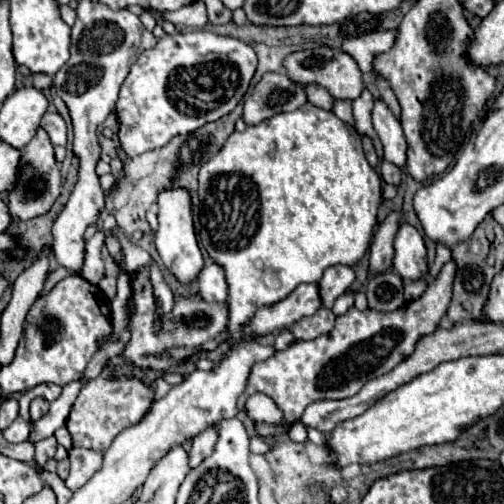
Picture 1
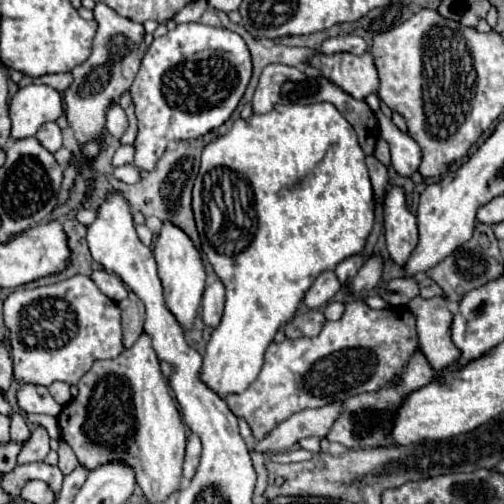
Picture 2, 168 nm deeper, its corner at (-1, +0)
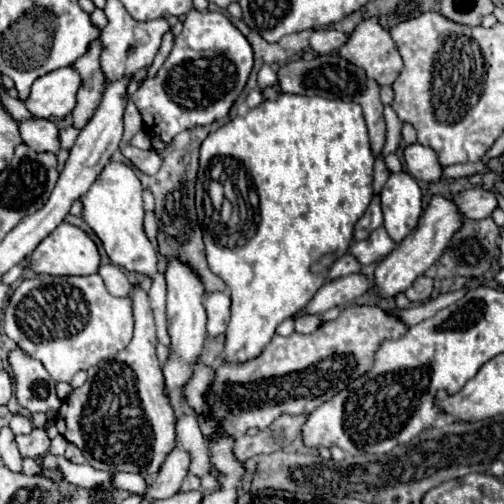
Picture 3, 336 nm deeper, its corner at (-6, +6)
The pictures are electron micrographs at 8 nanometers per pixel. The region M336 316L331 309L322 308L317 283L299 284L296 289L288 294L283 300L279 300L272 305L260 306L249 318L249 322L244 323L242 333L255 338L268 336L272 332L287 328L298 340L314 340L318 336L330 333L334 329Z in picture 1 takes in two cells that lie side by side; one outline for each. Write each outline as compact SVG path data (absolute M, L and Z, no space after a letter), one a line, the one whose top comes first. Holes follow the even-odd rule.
M317 283L314 284L299 284L296 289L288 294L283 300L279 300L272 305L260 306L254 312L254 315L249 318L249 322L244 323L242 333L255 338L260 336L268 336L272 332L280 329L290 329L296 322L302 318L312 316L321 307L321 300Z
M320 307L315 314L302 318L289 330L294 334L296 341L314 340L318 336L330 333L334 329L336 318L331 309Z

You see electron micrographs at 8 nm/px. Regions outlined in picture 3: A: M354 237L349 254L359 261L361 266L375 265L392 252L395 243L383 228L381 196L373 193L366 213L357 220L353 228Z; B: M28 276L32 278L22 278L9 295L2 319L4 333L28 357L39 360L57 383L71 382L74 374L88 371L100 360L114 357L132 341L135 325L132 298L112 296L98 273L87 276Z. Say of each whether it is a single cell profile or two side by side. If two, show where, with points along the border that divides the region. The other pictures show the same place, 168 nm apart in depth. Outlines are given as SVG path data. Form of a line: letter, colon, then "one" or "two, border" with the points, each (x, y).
A: two, border (382, 227), (377, 227), (364, 239), (353, 243)
B: one

